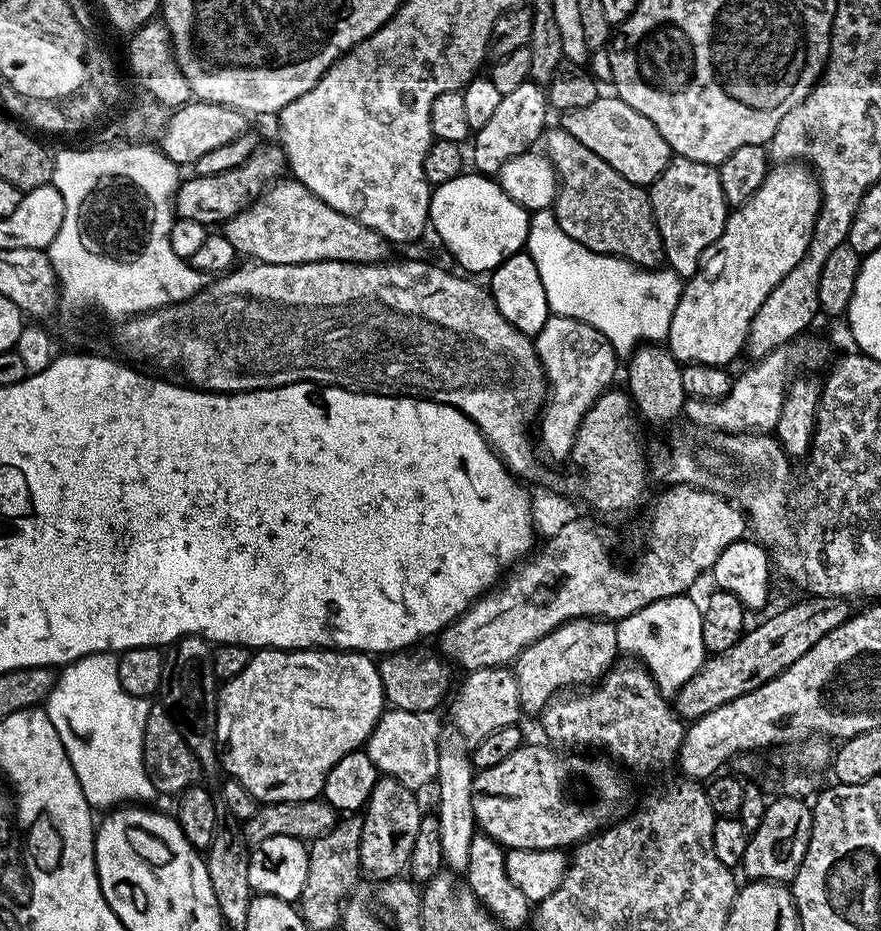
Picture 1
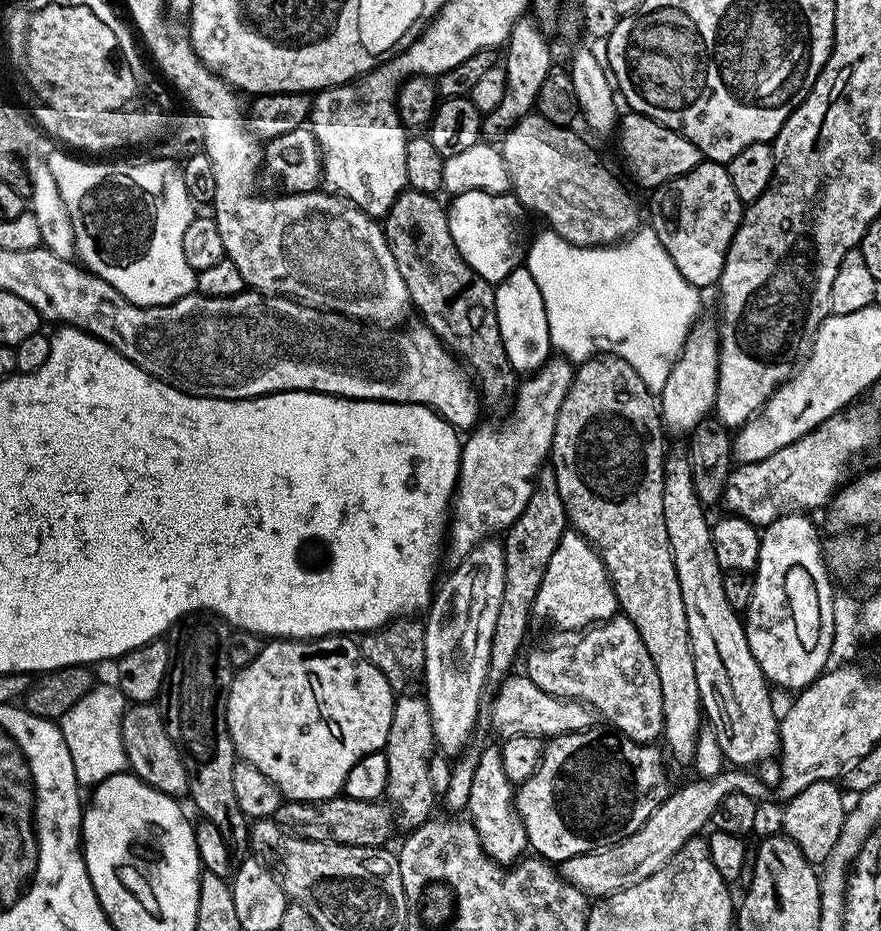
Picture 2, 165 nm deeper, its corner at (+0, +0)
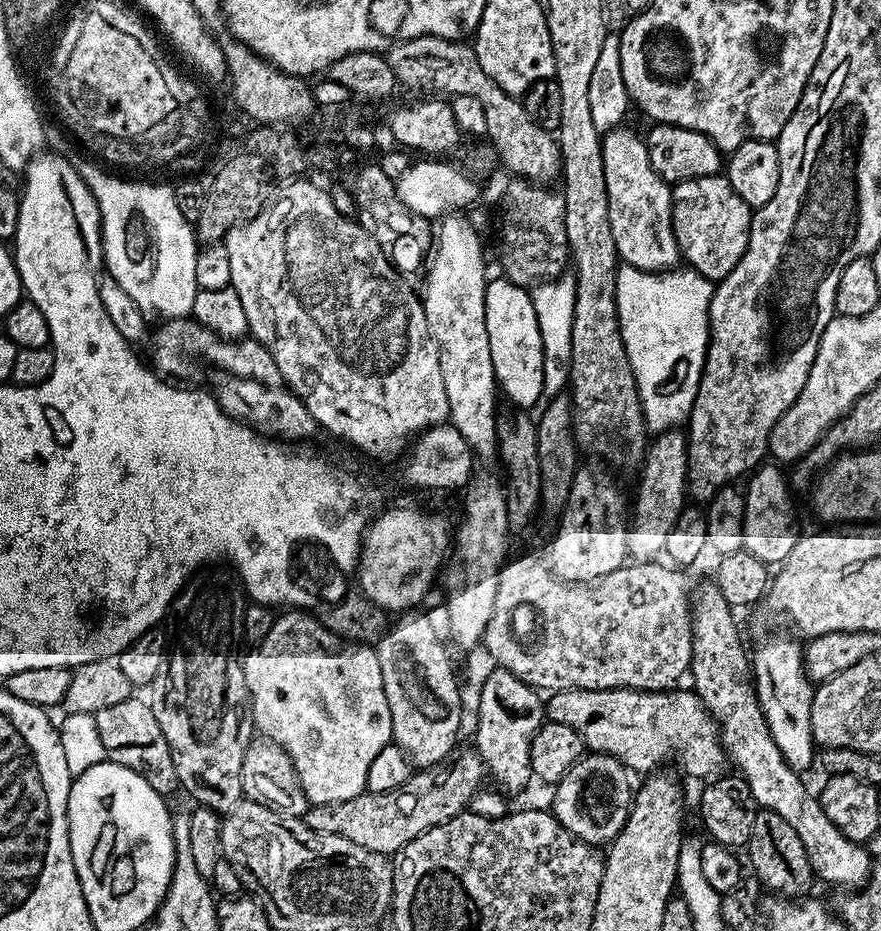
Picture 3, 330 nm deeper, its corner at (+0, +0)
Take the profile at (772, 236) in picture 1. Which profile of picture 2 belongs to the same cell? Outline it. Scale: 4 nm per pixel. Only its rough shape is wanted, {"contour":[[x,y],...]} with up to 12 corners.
{"contour":[[697,319],[658,393],[669,433],[716,407],[720,333]]}

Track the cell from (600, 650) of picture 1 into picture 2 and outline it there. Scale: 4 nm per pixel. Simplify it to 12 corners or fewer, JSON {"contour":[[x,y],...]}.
{"contour":[[565,531],[532,607],[583,630],[617,612],[600,553]]}

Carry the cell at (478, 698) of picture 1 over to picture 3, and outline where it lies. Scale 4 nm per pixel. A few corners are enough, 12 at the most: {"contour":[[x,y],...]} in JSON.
{"contour":[[567,688],[548,720],[633,773],[726,764],[695,691]]}

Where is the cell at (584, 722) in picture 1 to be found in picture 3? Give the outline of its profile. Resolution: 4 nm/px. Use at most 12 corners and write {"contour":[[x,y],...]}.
{"contour":[[633,563],[544,604],[533,688],[675,689],[683,571]]}

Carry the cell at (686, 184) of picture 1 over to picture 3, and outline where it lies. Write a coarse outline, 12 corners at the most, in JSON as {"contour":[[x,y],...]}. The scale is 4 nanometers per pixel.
{"contour":[[724,174],[671,185],[683,263],[724,280],[753,209]]}

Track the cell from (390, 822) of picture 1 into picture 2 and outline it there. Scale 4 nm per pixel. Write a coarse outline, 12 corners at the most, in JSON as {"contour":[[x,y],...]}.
{"contour":[[400,694],[382,749],[386,800],[404,830],[438,804],[428,701]]}

